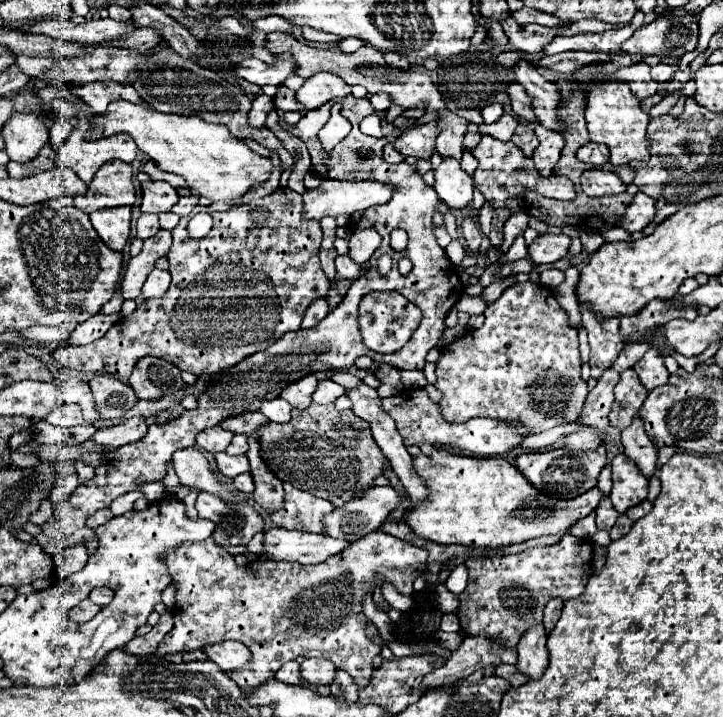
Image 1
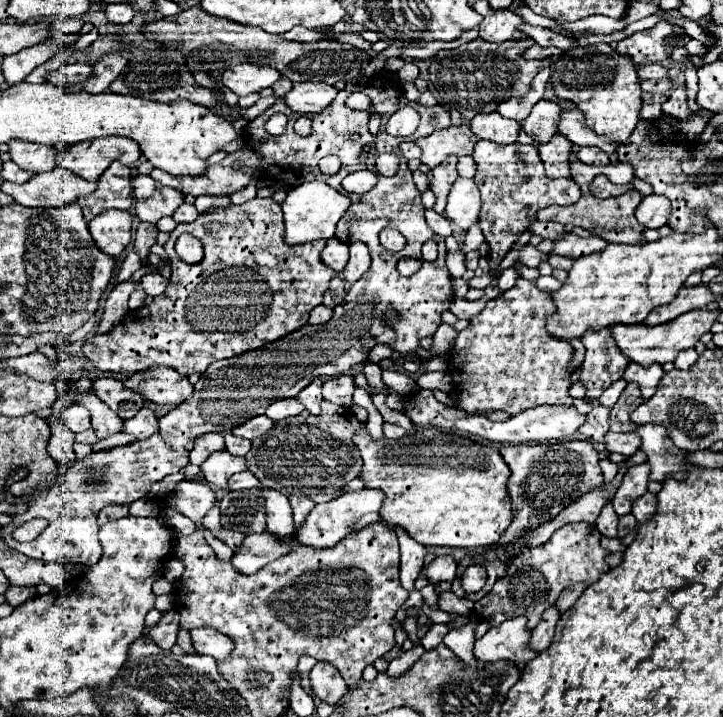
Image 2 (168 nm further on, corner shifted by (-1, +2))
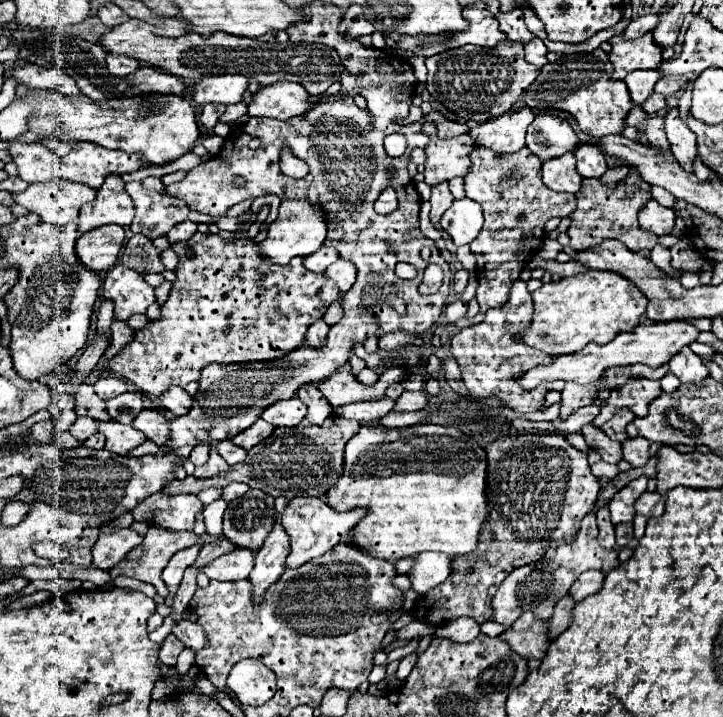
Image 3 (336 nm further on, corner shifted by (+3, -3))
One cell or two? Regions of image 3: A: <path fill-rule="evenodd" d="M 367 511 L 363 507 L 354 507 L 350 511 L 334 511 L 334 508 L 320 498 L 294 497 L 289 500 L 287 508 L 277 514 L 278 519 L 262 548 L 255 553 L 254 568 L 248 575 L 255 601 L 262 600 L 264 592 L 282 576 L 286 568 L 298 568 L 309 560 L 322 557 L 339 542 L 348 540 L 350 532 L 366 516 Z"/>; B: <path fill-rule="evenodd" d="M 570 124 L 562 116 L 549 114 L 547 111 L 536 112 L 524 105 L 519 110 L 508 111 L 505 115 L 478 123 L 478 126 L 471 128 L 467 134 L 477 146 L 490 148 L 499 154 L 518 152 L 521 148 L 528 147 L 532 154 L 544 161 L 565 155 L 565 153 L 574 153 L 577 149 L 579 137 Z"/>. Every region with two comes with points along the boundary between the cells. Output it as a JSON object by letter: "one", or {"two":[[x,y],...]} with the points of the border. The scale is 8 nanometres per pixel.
{"A":{"two":[[278,518],[289,538],[290,549],[285,559],[286,567]]},"B":{"two":[[536,112],[526,129],[524,136],[525,146]]}}

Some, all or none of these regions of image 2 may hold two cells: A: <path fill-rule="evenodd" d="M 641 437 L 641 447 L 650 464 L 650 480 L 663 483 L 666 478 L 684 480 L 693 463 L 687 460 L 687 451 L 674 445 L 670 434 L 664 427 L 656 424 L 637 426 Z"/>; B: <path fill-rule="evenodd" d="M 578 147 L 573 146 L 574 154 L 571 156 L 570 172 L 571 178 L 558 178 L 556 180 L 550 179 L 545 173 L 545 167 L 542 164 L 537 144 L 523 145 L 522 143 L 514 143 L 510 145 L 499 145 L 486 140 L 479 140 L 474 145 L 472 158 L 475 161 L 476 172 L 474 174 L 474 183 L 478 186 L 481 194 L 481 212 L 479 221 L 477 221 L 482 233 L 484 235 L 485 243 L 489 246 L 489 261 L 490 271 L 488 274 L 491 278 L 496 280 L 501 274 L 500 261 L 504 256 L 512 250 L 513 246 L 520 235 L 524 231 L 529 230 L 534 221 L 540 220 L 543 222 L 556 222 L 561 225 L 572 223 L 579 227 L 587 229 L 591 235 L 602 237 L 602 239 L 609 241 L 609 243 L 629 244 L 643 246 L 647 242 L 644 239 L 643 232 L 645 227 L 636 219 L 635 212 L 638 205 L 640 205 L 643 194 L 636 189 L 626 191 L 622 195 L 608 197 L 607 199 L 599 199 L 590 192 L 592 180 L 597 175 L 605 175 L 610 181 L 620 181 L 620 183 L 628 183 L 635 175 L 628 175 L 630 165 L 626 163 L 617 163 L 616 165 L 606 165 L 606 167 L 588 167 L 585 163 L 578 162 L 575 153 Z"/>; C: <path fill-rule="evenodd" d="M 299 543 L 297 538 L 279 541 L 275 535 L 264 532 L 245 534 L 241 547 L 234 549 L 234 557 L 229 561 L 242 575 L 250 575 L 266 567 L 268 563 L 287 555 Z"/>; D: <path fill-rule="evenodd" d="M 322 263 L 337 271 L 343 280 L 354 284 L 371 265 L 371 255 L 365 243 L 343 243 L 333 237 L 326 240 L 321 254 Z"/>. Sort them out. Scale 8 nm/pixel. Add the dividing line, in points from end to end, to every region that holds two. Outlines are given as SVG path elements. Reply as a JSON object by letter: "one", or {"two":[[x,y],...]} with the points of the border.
{"A":"one","B":{"two":[[570,178],[579,186],[579,198],[571,205],[542,208],[536,214],[537,219]]},"C":"one","D":{"two":[[349,244],[347,263],[340,271],[340,274]]}}

